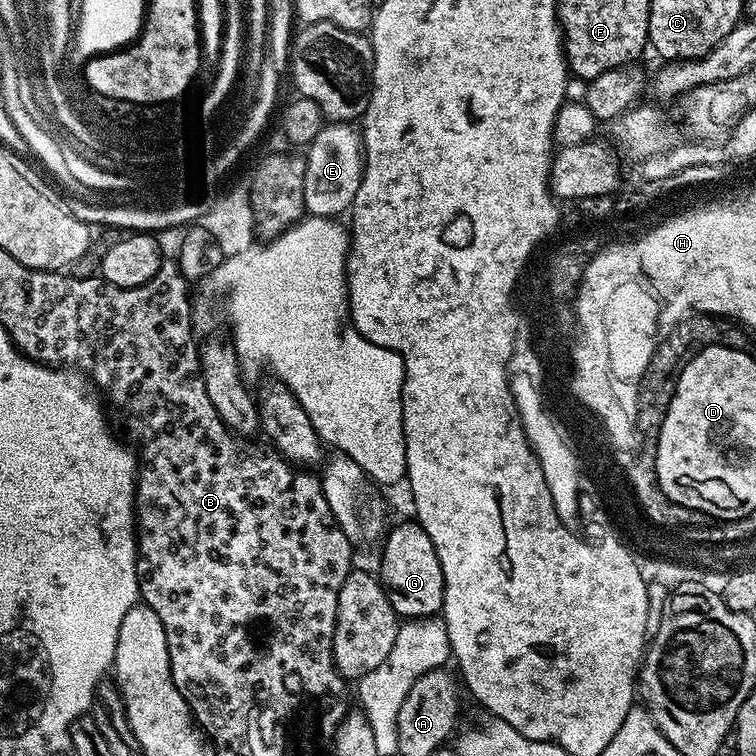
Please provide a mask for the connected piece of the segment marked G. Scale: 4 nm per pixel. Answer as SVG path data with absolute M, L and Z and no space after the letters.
M409 518L393 528L391 525L383 537L383 544L378 579L384 585L397 616L404 620L435 617L444 607L444 575L434 542L430 542L430 534L426 534L419 522Z

